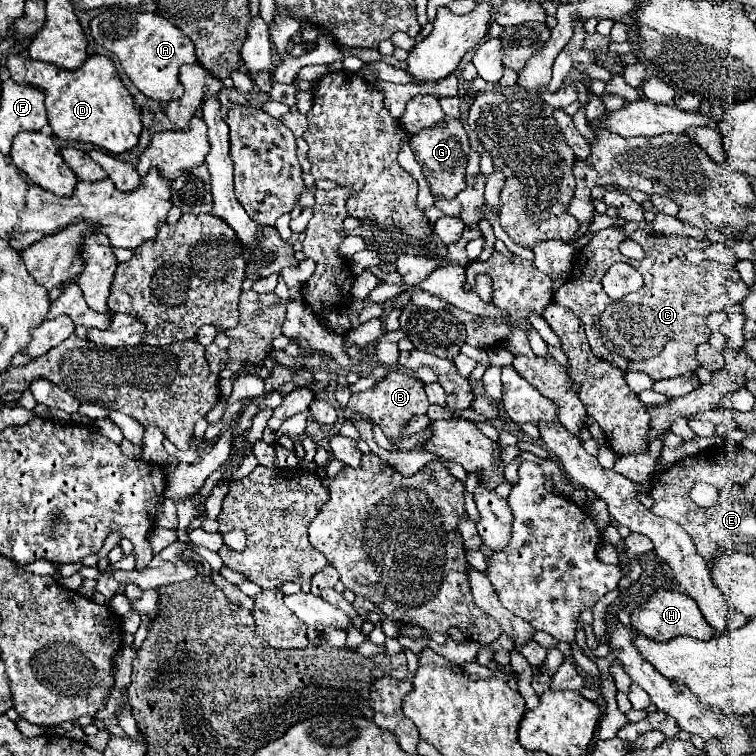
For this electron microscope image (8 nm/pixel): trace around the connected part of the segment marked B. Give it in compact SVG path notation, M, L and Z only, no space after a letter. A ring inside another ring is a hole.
M402 370L390 372L380 384L376 384L374 388L370 388L366 392L352 394L352 398L348 402L348 408L370 416L374 420L374 424L378 424L384 430L386 438L396 438L400 434L400 430L408 424L408 418L412 418L414 414L426 414L428 406L430 406L430 402L426 398L424 384L418 378L414 378Z

